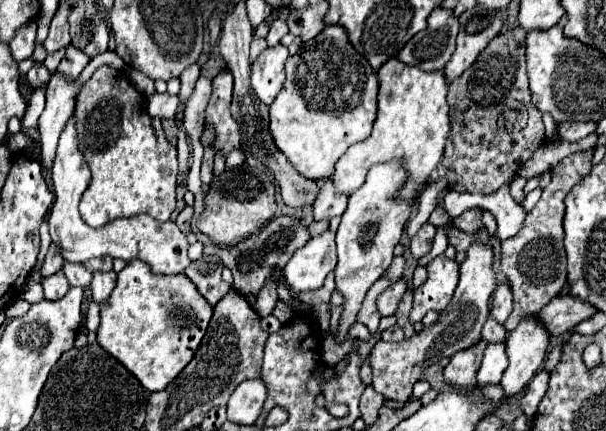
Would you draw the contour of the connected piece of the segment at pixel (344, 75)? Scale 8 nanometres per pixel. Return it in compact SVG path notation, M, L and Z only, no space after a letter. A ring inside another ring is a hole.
M327 25L317 37L305 41L299 53L287 59L285 73L287 81L269 109L269 129L275 145L287 155L287 159L293 163L293 167L299 169L301 175L309 179L331 177L337 159L351 145L367 139L371 133L377 111L379 79L371 71L369 63L357 55L353 45L349 43L347 31L341 25Z

